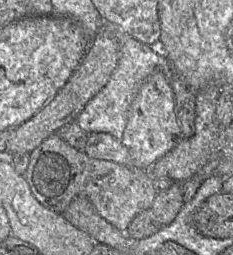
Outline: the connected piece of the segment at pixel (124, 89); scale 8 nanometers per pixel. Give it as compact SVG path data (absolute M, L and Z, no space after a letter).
M104 22L104 29L111 31L120 44L118 65L107 84L85 105L76 122L87 134L104 132L121 140L131 103L143 83L155 70L162 70L168 76L174 71L169 71L170 62L166 60L161 48L139 42L117 24Z

